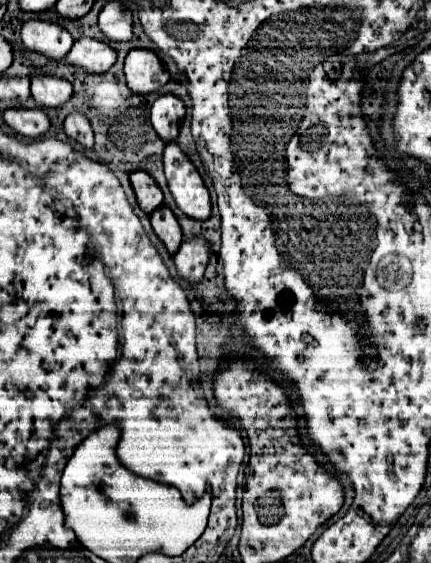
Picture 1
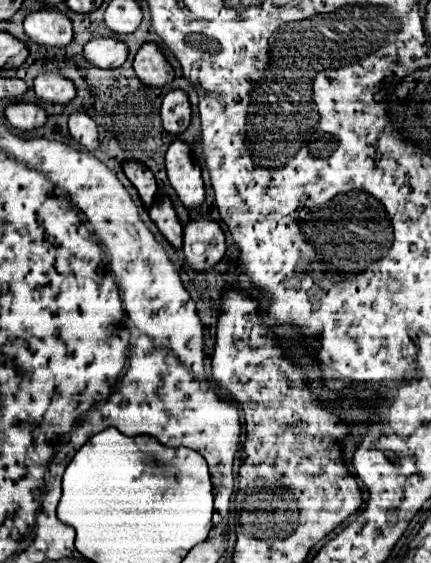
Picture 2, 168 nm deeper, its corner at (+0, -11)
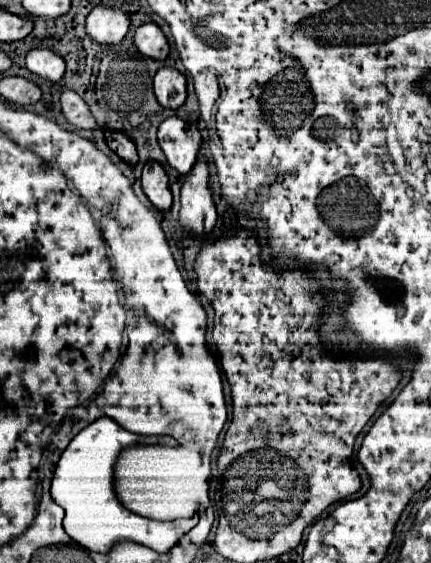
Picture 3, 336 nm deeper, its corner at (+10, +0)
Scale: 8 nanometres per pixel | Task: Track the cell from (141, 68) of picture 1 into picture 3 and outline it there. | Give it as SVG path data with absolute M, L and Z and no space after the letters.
M152 22L136 28L134 46L138 48L138 52L142 52L142 56L150 56L152 60L158 60L158 62L164 62L170 52L162 30Z

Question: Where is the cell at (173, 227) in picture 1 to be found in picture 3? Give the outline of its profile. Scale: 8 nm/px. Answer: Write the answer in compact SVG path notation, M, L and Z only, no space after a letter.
M148 162L142 170L142 190L148 200L160 210L168 212L172 206L172 194L168 188L168 176L164 168L156 162Z

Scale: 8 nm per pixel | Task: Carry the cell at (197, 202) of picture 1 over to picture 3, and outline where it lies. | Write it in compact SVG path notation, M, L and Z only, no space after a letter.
M168 118L158 128L158 144L168 160L168 164L182 176L186 176L196 164L200 152L200 132L196 126L180 120Z

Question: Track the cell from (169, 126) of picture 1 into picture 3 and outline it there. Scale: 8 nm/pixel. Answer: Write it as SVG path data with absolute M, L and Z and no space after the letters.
M160 68L154 76L154 94L162 108L176 110L186 100L186 78L174 68Z

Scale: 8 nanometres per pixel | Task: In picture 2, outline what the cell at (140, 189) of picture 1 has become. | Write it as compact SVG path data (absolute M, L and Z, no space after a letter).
M126 161L126 163L122 163L122 169L124 169L126 177L132 181L132 185L138 189L144 205L150 207L152 199L154 199L154 195L158 191L152 171L140 161Z

